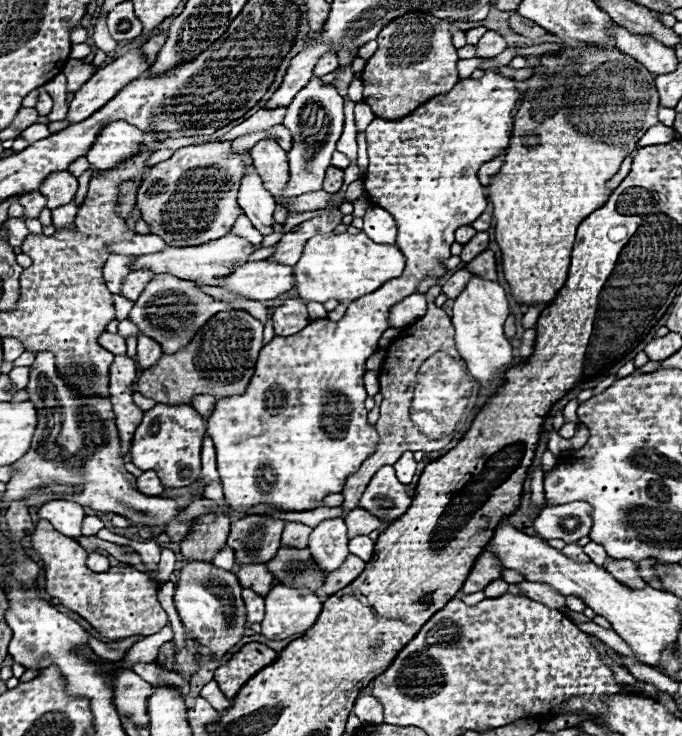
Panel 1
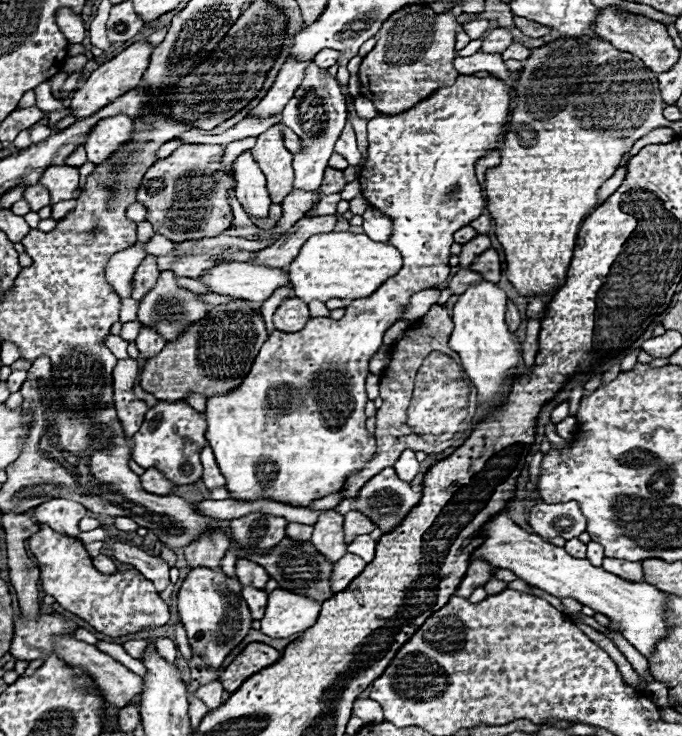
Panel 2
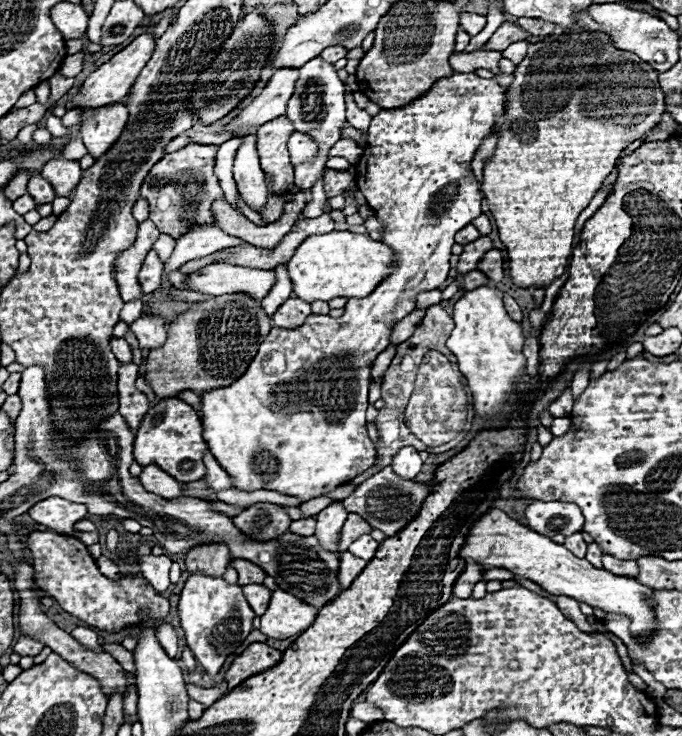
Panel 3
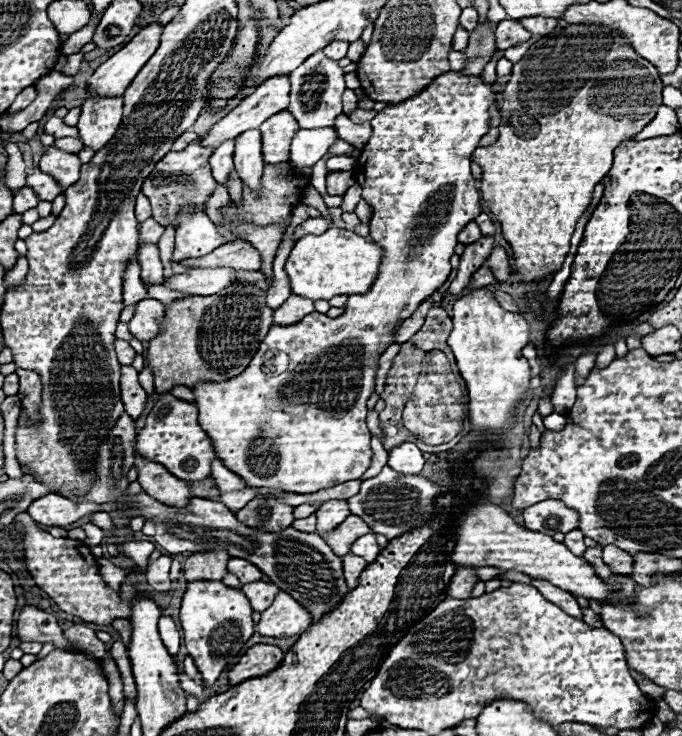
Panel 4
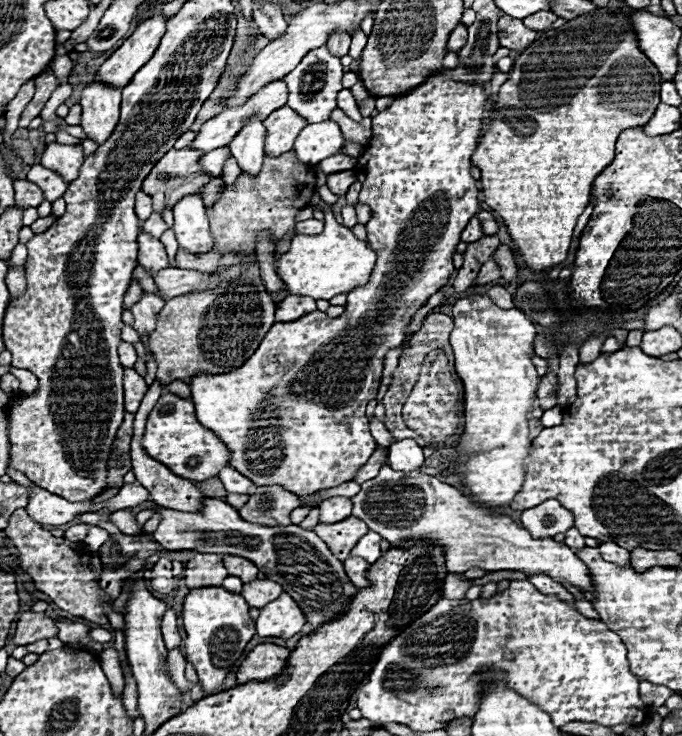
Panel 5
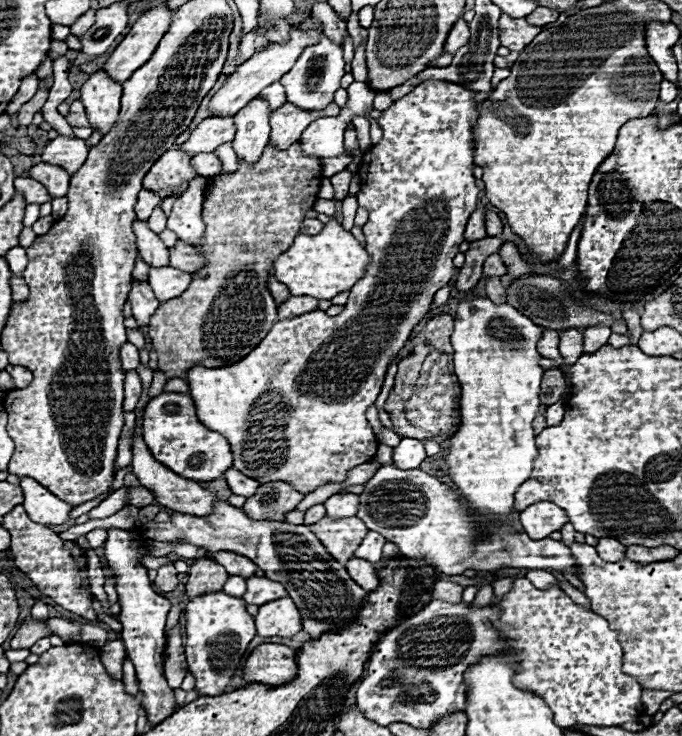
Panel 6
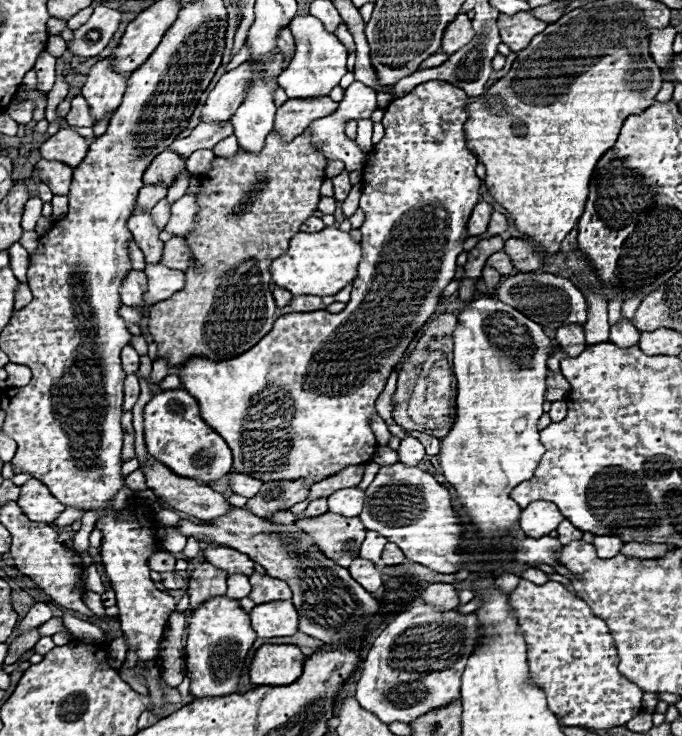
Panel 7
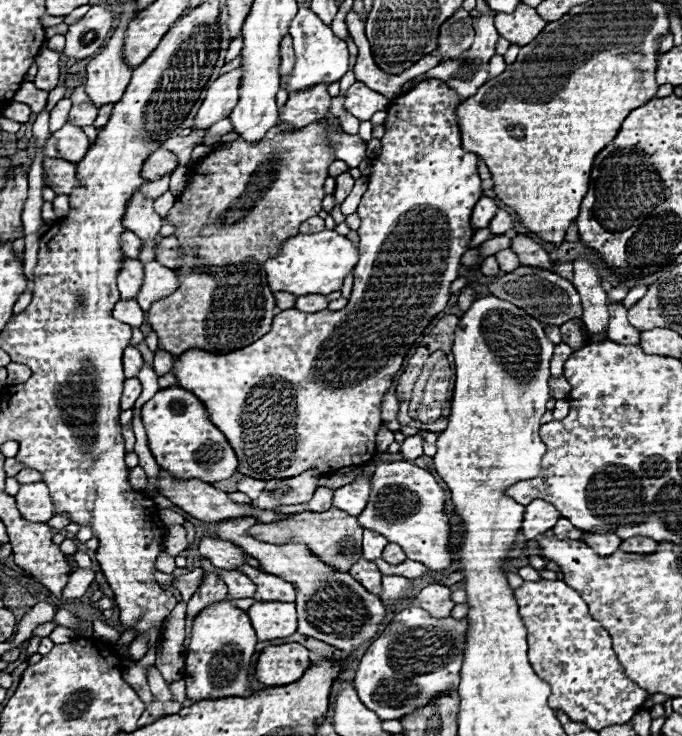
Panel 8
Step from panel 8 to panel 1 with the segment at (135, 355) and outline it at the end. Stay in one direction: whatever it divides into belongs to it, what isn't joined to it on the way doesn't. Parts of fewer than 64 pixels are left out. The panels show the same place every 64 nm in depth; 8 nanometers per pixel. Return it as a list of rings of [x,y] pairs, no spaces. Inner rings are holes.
[[[102,332],[98,338],[100,346],[104,346],[108,352],[112,352],[114,356],[124,356],[126,354],[126,342],[120,334],[110,334],[110,332]]]

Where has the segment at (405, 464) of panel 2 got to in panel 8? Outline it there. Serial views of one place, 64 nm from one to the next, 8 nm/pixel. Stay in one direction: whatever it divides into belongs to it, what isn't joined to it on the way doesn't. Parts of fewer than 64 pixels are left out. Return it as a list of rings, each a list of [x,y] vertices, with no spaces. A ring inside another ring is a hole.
[[[408,436],[404,440],[404,444],[400,446],[400,454],[408,462],[414,462],[416,458],[424,456],[424,452],[422,452],[422,436]]]

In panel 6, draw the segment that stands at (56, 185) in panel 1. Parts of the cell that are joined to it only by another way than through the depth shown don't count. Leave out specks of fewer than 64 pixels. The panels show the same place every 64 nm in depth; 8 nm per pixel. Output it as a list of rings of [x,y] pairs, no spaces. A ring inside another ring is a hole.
[[[58,136],[48,142],[48,146],[42,150],[42,160],[60,168],[66,168],[66,172],[72,176],[86,160],[88,148],[84,140],[80,138],[64,138]]]

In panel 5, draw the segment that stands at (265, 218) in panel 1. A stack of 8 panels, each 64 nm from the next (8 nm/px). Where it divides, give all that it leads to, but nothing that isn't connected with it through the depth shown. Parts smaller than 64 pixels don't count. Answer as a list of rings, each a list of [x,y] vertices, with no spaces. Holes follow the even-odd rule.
[[[250,120],[238,136],[230,142],[230,152],[236,156],[238,166],[248,176],[258,176],[264,160],[264,136],[266,128],[260,120]]]

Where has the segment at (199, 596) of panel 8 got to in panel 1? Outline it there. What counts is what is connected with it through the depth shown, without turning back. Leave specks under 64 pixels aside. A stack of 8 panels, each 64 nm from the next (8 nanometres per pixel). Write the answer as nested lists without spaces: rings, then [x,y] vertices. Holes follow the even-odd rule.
[[[220,512],[200,516],[190,526],[186,538],[180,542],[180,550],[186,560],[212,562],[214,554],[226,544],[228,532],[230,532],[228,516]]]

